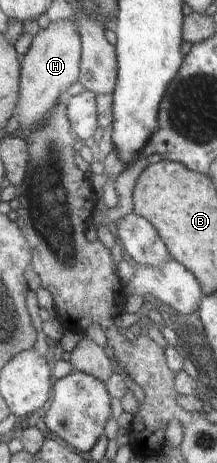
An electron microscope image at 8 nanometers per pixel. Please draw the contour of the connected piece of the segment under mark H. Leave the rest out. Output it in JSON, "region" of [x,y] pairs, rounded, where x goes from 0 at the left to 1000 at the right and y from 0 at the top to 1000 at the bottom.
{"region":[[[332,41],[235,48],[221,60],[184,63],[157,78],[106,130],[106,162],[92,164],[92,220],[83,233],[120,266],[101,276],[143,279],[147,263],[194,259],[276,207],[364,173],[378,140],[378,76],[364,54]]]}

